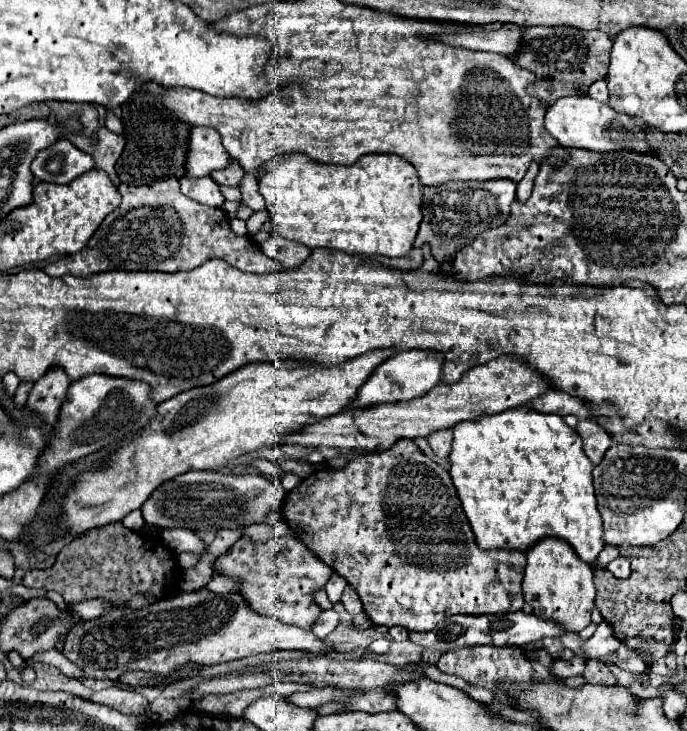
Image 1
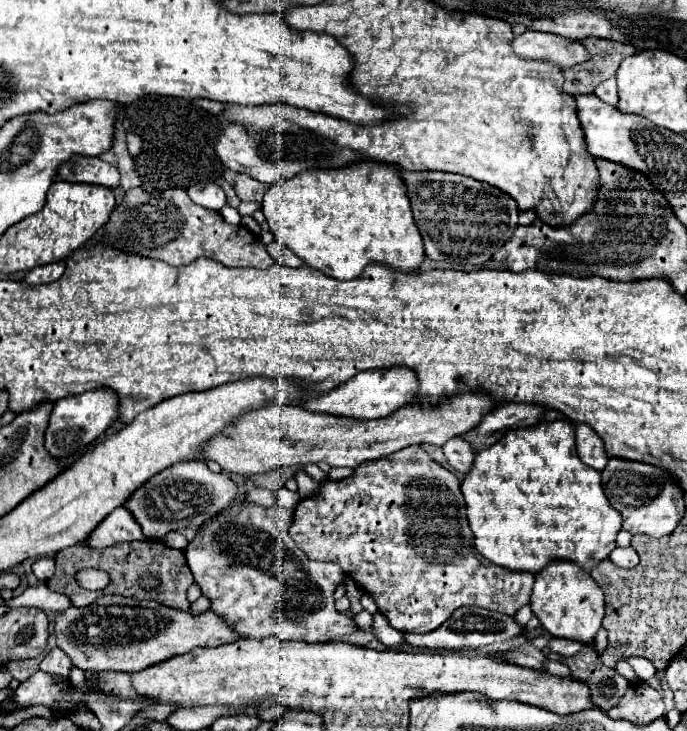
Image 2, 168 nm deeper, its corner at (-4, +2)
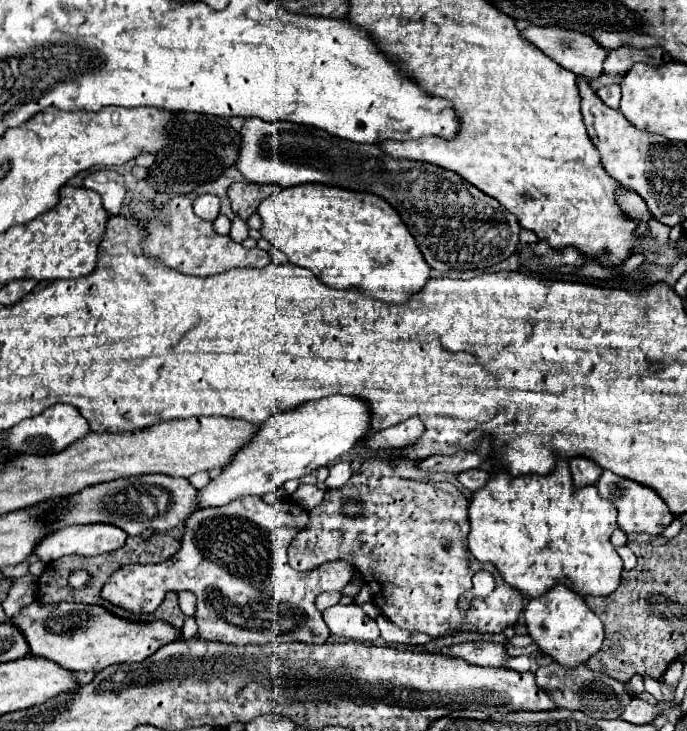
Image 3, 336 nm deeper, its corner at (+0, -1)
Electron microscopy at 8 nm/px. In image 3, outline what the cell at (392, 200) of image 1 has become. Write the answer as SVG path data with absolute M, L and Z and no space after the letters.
M300 184L300 186L290 186L290 188L284 188L280 190L278 194L266 198L260 208L258 208L258 214L262 219L261 235L264 239L270 242L274 248L278 248L280 252L284 252L290 260L290 264L294 266L302 266L302 268L308 268L322 284L326 284L328 288L334 288L334 290L348 290L348 288L356 288L360 292L364 292L366 296L370 298L378 298L380 302L392 302L392 304L404 304L408 302L410 296L414 296L416 292L420 292L426 282L430 280L430 268L426 264L426 260L422 258L422 252L416 248L416 242L412 238L412 234L408 232L408 228L404 226L404 222L400 220L398 212L384 200L380 200L378 196L374 194L366 194L366 192L352 192L352 190L344 190L344 188L336 188L336 186L326 186L326 184Z

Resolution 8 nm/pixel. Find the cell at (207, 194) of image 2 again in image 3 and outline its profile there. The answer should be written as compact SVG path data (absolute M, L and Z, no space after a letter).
M202 194L194 200L194 212L204 220L216 220L220 214L220 200L214 194Z

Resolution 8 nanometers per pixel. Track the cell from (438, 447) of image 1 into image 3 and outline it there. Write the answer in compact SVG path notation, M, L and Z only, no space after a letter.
M466 470L466 472L462 472L460 476L458 476L458 480L460 480L460 484L464 486L464 488L468 488L470 492L474 492L476 488L482 488L486 482L488 482L488 476L490 476L490 472L484 472L484 470Z

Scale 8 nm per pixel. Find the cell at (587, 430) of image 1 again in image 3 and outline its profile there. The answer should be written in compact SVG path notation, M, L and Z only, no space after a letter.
M572 458L568 460L568 464L570 464L570 472L572 472L572 480L576 488L596 484L602 474L602 468L598 468L596 462L586 460L586 458Z

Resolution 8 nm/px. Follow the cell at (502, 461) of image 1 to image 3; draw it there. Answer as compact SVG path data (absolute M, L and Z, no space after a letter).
M558 458L556 468L548 476L527 474L510 476L506 472L492 474L484 488L476 490L470 500L470 536L468 548L480 562L492 562L506 584L520 590L528 598L538 598L558 582L566 584L580 596L610 596L622 580L622 560L610 544L616 528L616 508L610 500L598 496L594 486L574 488L568 462Z

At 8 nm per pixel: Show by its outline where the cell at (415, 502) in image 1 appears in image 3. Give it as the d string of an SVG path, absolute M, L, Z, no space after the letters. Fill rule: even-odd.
M368 458L362 470L376 470L374 476L362 472L352 476L346 486L328 490L324 502L312 510L310 526L298 532L290 544L290 566L306 572L332 560L354 564L372 588L372 602L380 612L398 628L410 632L442 638L454 632L488 634L514 626L524 608L524 596L504 584L496 566L470 558L468 500L464 494L448 482L412 482L398 478L394 464L394 458ZM354 498L364 504L364 514L348 518L340 512L340 506ZM478 570L490 570L496 588L486 600L474 598L468 612L462 614L458 610L458 598L472 588L472 576Z

